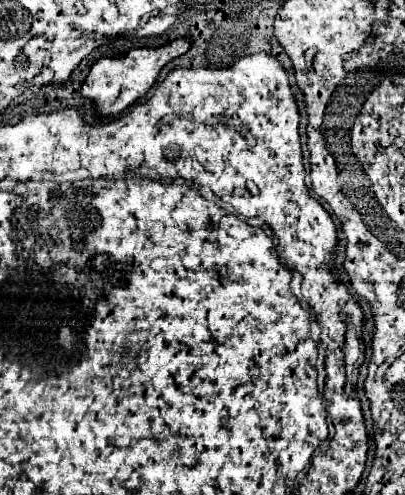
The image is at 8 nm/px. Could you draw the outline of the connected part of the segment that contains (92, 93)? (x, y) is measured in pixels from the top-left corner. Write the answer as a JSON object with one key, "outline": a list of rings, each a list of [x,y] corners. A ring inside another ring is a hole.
{"outline":[[[175,38],[173,42],[159,48],[135,48],[129,50],[129,54],[117,58],[101,58],[91,66],[89,76],[81,86],[81,94],[97,104],[97,112],[101,116],[115,116],[123,112],[127,106],[131,106],[137,98],[145,96],[145,92],[155,84],[161,68],[169,60],[185,54],[189,48],[191,48],[189,38]]]}

